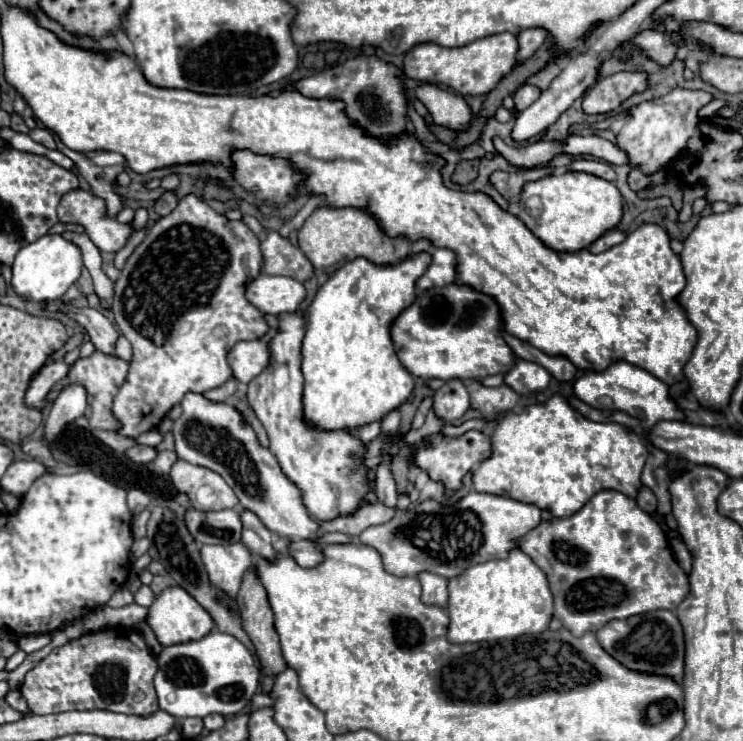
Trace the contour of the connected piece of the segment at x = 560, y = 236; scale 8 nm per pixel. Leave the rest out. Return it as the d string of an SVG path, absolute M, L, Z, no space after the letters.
M575 171L545 175L525 183L519 207L519 219L553 251L579 251L589 247L603 231L615 227L623 215L621 193L611 181Z

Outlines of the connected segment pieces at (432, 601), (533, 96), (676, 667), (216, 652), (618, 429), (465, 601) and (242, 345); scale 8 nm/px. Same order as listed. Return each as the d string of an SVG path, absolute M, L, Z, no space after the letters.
M421 573L421 601L425 605L437 605L445 607L447 605L447 579L441 575L433 573Z
M523 85L523 87L519 87L517 93L513 95L517 111L523 111L525 107L529 107L533 101L539 99L539 95L541 95L541 89L535 87L535 85Z
M659 609L649 611L647 615L635 615L631 619L613 619L605 627L601 627L595 633L599 645L621 665L625 665L631 671L637 673L651 673L669 677L675 683L683 681L685 671L685 641L683 641L683 629L679 619L673 611Z
M211 631L199 641L165 647L159 655L159 671L155 675L159 709L177 719L205 717L211 713L235 715L251 701L257 685L259 669L253 655L233 635L221 631Z
M553 395L549 401L541 405L529 405L521 413L507 411L497 417L497 427L491 435L491 455L475 467L471 481L479 493L511 497L515 501L547 509L553 517L567 517L579 511L579 507L583 507L591 495L603 489L623 491L623 495L635 497L641 489L639 479L647 455L647 447L635 431L619 423L589 421L563 395Z
M511 549L507 559L487 561L465 569L461 575L449 579L449 633L451 643L479 643L479 641L497 641L497 639L515 639L521 635L543 633L549 627L553 617L553 595L547 585L545 573L519 549Z
M239 341L231 347L227 361L233 377L241 383L249 383L263 371L263 367L267 367L269 357L265 341Z

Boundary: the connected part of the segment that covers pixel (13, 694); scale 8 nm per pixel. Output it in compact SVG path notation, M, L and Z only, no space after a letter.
M19 690L9 691L9 693L5 696L5 700L9 703L9 705L11 705L11 707L17 709L17 711L21 711L21 713L25 716L29 715L27 703Z

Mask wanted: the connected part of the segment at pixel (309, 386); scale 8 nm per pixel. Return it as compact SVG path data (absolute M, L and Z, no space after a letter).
M419 253L403 259L395 267L373 265L359 257L345 263L335 271L327 283L317 291L307 319L307 333L301 345L301 373L303 373L303 421L309 429L335 431L335 429L359 429L369 423L381 423L391 411L399 409L401 403L413 393L413 377L399 363L395 347L389 335L393 319L407 309L415 299L415 283L425 273L429 253Z

